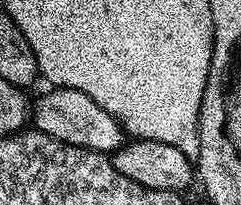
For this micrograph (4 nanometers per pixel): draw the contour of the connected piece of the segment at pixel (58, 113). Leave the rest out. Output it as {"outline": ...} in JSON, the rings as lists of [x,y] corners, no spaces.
{"outline":[[[52,88],[47,92],[49,94],[42,95],[37,102],[35,99],[30,110],[31,121],[41,134],[105,156],[111,155],[124,145],[126,135],[120,122],[110,116],[106,108],[98,108],[98,104],[94,104],[94,100],[86,96],[86,92],[78,92],[74,88]]]}

